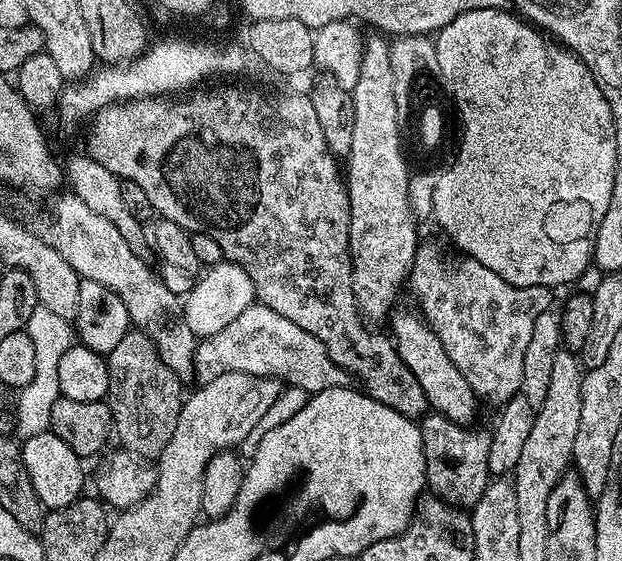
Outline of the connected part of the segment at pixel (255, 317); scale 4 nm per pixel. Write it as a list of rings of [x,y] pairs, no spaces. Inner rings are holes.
[[[262,304],[245,308],[245,312],[237,316],[237,320],[232,320],[228,326],[221,328],[221,332],[202,339],[196,345],[195,378],[200,383],[217,380],[217,376],[225,376],[227,372],[245,372],[262,378],[282,380],[288,387],[303,389],[309,396],[320,394],[322,390],[329,388],[346,387],[349,382],[346,372],[340,370],[337,364],[333,364],[333,360],[329,360],[329,352],[325,352],[325,344],[321,344],[317,336],[305,332],[305,328],[297,328],[293,320],[285,320],[285,316]]]

